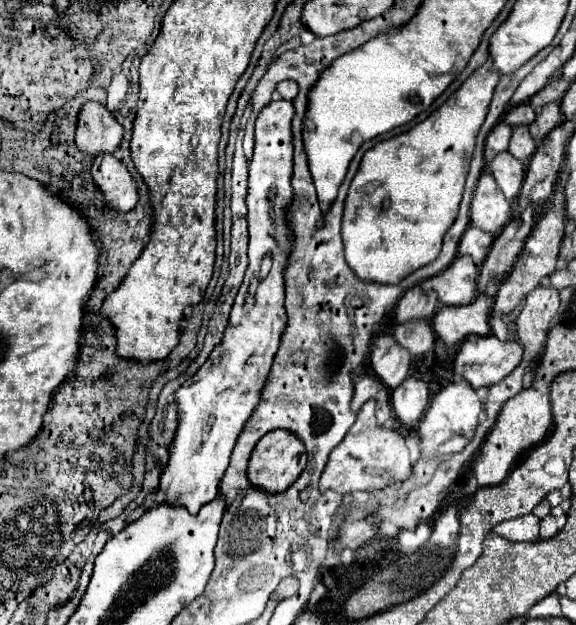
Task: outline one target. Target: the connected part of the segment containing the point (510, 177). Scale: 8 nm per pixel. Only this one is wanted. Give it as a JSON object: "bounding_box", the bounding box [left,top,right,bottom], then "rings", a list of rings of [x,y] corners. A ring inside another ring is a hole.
{"bounding_box":[488,152,524,200],"rings":[[[502,152],[488,164],[488,172],[496,178],[508,200],[514,200],[518,196],[524,182],[524,164],[520,160],[512,158],[510,152]]]}

